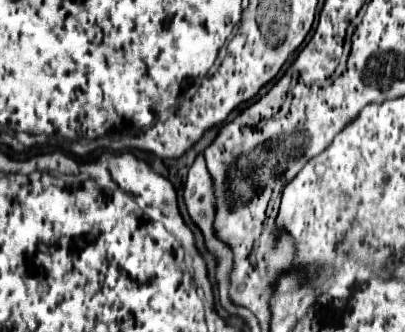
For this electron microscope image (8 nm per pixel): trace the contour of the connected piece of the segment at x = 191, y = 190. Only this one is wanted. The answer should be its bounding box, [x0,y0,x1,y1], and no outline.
[184,155,214,239]

